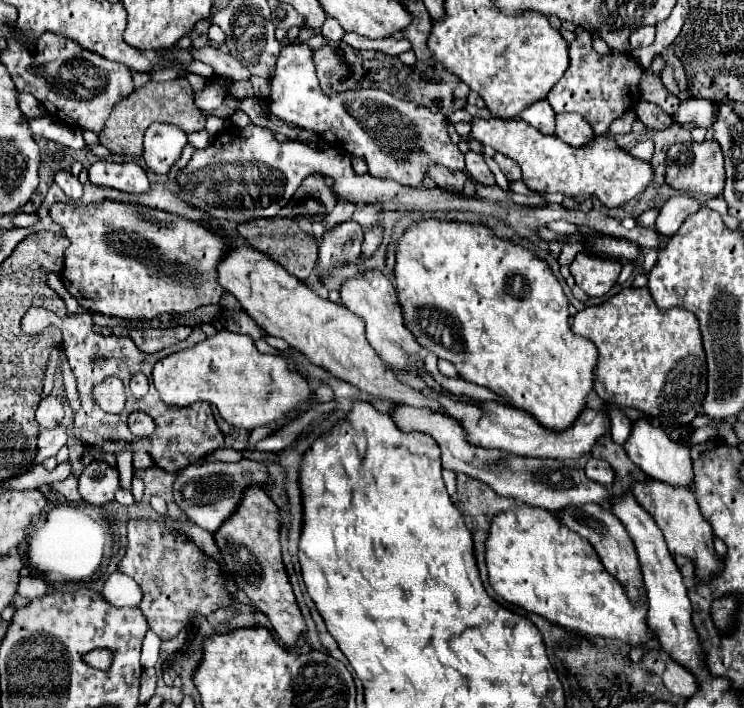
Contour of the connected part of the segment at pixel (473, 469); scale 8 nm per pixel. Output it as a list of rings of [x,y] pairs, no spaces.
[[[394,406],[392,416],[400,430],[420,430],[430,434],[442,452],[442,468],[462,472],[470,478],[476,478],[488,484],[498,496],[514,498],[526,506],[540,506],[546,510],[562,510],[566,506],[582,506],[588,502],[606,504],[610,502],[612,494],[598,482],[586,478],[582,470],[566,466],[562,460],[556,458],[526,458],[516,454],[506,454],[506,450],[486,450],[482,446],[474,446],[468,442],[466,432],[458,422],[450,420],[440,412],[430,412],[426,408],[412,408],[412,406]]]

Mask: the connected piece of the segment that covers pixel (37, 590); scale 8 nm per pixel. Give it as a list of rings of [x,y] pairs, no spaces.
[[[26,576],[26,578],[20,578],[20,584],[18,584],[18,594],[28,598],[28,600],[34,600],[34,598],[40,598],[44,596],[46,592],[46,582],[42,578],[34,578],[34,576]]]

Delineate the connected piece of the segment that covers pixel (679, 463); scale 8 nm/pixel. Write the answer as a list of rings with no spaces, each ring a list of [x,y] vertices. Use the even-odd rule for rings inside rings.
[[[638,418],[632,422],[632,430],[630,436],[624,444],[624,450],[628,454],[628,458],[650,478],[654,480],[662,480],[666,484],[674,484],[674,486],[690,486],[692,484],[692,468],[690,468],[690,448],[694,444],[713,440],[718,436],[716,426],[707,425],[702,428],[695,429],[690,444],[676,444],[672,442],[664,430],[660,426],[654,426],[648,418]]]

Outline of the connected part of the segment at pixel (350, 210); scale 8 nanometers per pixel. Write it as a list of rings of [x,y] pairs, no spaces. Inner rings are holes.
[[[340,198],[340,200],[336,202],[336,206],[334,206],[334,210],[326,216],[328,228],[332,228],[332,226],[336,226],[336,224],[340,224],[340,222],[350,220],[352,214],[354,214],[354,210],[356,210],[356,204],[354,204],[354,202],[342,202],[342,198]]]

